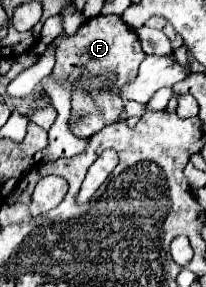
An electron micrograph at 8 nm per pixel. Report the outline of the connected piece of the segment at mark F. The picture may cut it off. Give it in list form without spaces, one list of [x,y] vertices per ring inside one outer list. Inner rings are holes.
[[[95,16],[83,22],[75,36],[59,36],[57,44],[57,62],[53,68],[53,76],[65,78],[75,66],[87,66],[85,74],[93,74],[93,70],[117,70],[117,82],[113,84],[113,92],[121,82],[127,82],[137,74],[137,66],[145,58],[139,38],[135,32],[119,18],[119,16]]]

